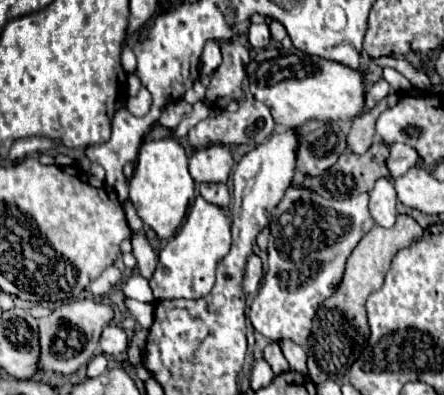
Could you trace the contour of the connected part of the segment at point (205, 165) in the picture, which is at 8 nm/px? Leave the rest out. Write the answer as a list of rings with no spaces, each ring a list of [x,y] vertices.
[[[209,146],[199,148],[189,158],[189,174],[195,182],[207,182],[207,184],[225,184],[229,178],[229,170],[233,166],[233,158],[229,152],[229,146]]]

